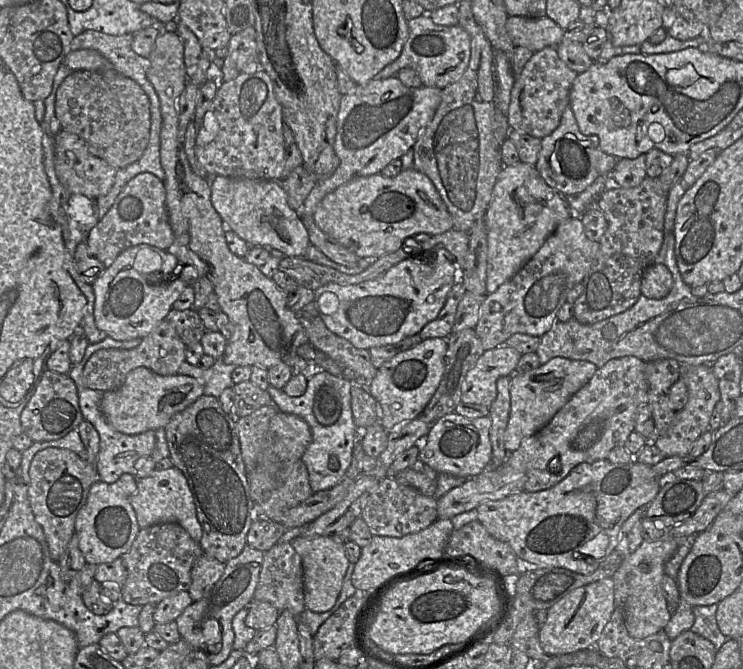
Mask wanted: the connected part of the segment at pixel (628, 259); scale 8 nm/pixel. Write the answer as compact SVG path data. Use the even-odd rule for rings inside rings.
M646 176L635 187L607 187L596 206L607 220L607 229L599 240L599 251L584 277L583 292L574 303L574 318L586 325L620 314L632 307L641 293L645 269L655 262L664 240L664 222L668 192L657 178Z

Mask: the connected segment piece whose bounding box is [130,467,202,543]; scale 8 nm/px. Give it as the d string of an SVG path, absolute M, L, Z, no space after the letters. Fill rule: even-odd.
M178 468L155 469L147 476L138 479L137 490L130 503L136 514L140 529L157 523L173 522L182 526L195 542L200 542L202 529L196 516L193 496L186 478Z

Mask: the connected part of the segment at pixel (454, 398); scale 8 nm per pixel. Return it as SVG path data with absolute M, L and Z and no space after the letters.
M468 328L459 332L452 332L446 339L448 349L445 356L445 371L442 380L431 400L421 413L421 419L427 423L435 423L444 415L455 412L457 405L462 402L462 386L466 375L485 352L483 344L476 334L475 329Z

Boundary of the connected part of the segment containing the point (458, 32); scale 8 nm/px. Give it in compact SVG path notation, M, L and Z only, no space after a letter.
M431 11L408 21L409 36L401 54L386 65L375 78L397 78L402 68L412 68L419 75L422 85L444 89L457 81L468 67L471 57L471 40L467 31L460 25L444 26L435 24L430 18Z

